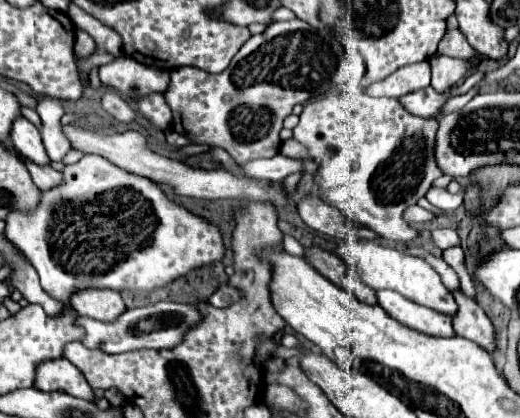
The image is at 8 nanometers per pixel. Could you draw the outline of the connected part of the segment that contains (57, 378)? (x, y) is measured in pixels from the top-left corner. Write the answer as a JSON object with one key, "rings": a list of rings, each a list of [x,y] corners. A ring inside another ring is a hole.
{"rings":[[[51,359],[43,361],[35,373],[35,387],[43,391],[64,391],[74,397],[85,400],[95,398],[92,388],[81,371],[77,371],[67,359]]]}

